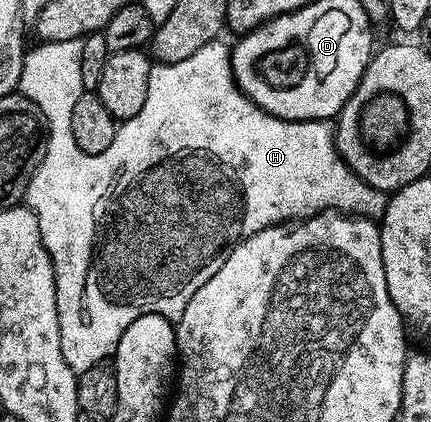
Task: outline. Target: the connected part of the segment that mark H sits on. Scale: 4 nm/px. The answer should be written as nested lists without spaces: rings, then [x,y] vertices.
[[[83,39],[41,43],[38,44],[38,49],[30,48],[25,54],[19,92],[34,101],[39,111],[43,111],[49,128],[47,151],[43,155],[43,163],[39,163],[35,175],[29,180],[25,201],[28,208],[32,209],[39,219],[41,238],[47,247],[55,271],[55,295],[59,311],[59,335],[63,347],[63,359],[67,359],[67,367],[71,367],[73,373],[79,375],[87,371],[87,367],[95,367],[95,363],[112,358],[119,347],[119,339],[123,331],[127,331],[127,327],[131,327],[131,323],[135,323],[139,315],[158,313],[176,323],[181,318],[187,303],[191,303],[191,295],[195,295],[195,291],[199,291],[199,287],[203,287],[203,283],[207,283],[207,279],[211,279],[211,275],[215,275],[215,271],[223,267],[229,252],[240,241],[263,231],[268,225],[293,223],[298,219],[314,217],[316,213],[333,210],[370,219],[380,218],[385,212],[386,194],[363,183],[363,179],[359,179],[355,171],[346,167],[345,160],[337,150],[334,126],[329,121],[284,121],[260,109],[237,86],[237,80],[233,78],[231,49],[223,42],[224,40],[218,39],[207,43],[207,47],[199,47],[195,55],[190,55],[187,59],[179,59],[179,63],[154,64],[147,83],[147,103],[143,103],[143,111],[118,124],[117,134],[111,147],[107,147],[107,151],[102,153],[85,153],[79,147],[79,143],[75,143],[75,135],[72,134],[72,110],[76,106],[76,100],[85,91],[80,74]]]

